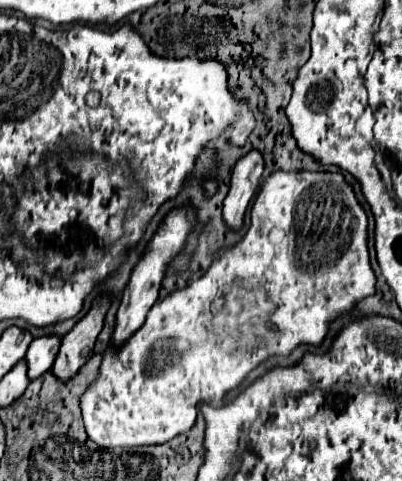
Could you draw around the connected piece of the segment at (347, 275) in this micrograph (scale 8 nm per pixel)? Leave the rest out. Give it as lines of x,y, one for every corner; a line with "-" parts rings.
276,171
270,177
264,179
254,203
252,203
252,225
246,231
244,239
232,247
232,249
222,249
211,264
207,272
196,283
186,291
176,291
174,295
166,297
164,301
158,301
148,317
146,323
140,327
138,333
134,333
124,347
112,349
108,347
100,365
100,375
94,379
94,383
88,387
88,391
82,395
82,415
84,415
84,425
86,433
92,441
96,441
104,449
116,449
116,447
138,447
138,445
160,445
170,439
174,439
178,433
186,433
200,411
200,403
218,403
222,397
238,387
242,379
268,355
290,355
300,343
310,343
310,345
320,345
326,331
328,331
328,321
336,319
342,311
348,311
354,307
354,303
362,297
374,295
374,283
376,277
370,267
370,257
368,257
368,247
366,247
366,237
368,237
368,223
366,223
366,213
356,201
356,195
352,187
344,181
340,173
310,173
310,171
300,171
300,173
284,173

